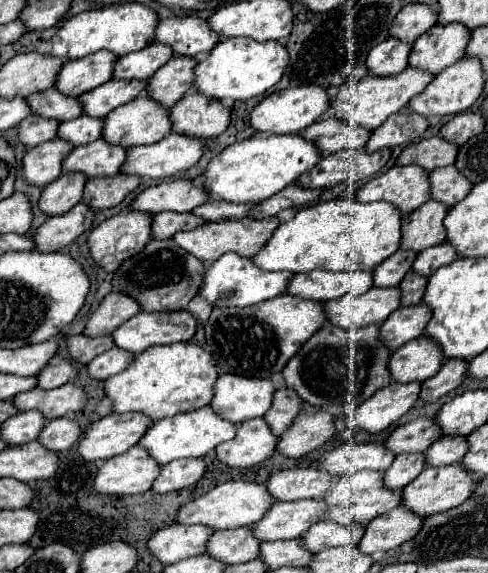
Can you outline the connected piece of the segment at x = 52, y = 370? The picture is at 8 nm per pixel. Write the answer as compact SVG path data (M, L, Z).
M56 356L56 358L52 358L50 364L38 374L38 388L50 390L50 388L62 386L62 384L74 380L76 374L78 374L78 370L72 366L70 360L62 358L62 356Z

